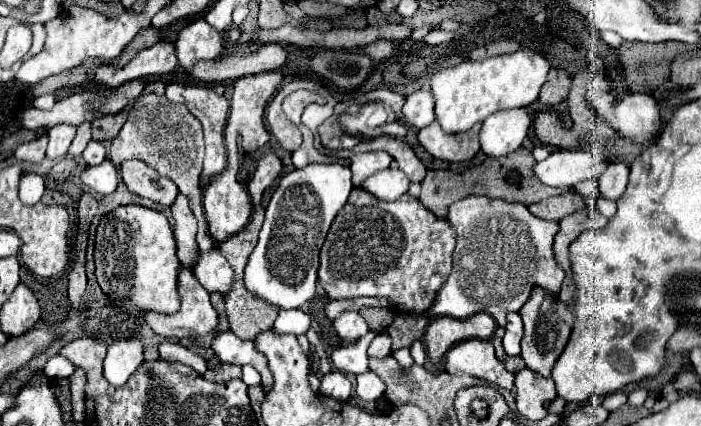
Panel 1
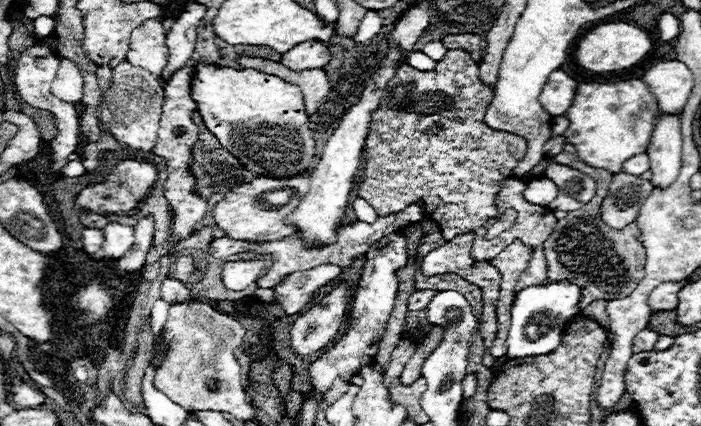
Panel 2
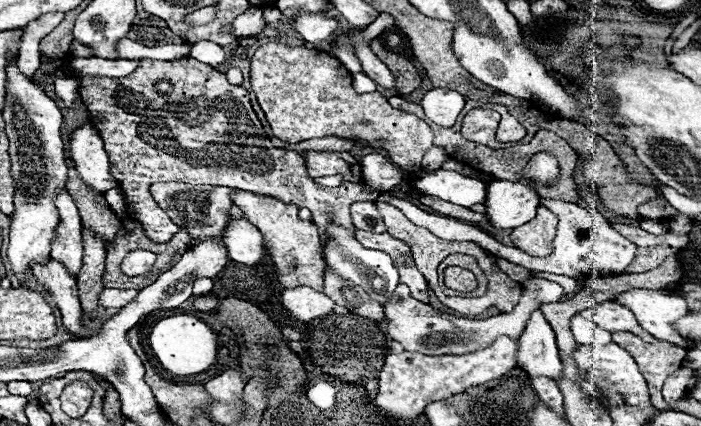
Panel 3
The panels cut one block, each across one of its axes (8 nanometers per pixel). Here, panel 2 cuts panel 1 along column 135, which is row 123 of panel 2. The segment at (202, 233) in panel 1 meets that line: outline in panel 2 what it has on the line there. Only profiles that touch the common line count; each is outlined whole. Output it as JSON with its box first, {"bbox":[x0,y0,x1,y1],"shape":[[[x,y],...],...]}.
{"bbox":[100,60,164,152],"shape":[[[126,60],[114,68],[112,88],[104,92],[104,100],[100,106],[100,122],[104,130],[112,132],[124,148],[150,152],[158,138],[158,122],[162,116],[164,104],[164,86],[160,86],[158,78],[152,76],[144,68],[136,68]]]}

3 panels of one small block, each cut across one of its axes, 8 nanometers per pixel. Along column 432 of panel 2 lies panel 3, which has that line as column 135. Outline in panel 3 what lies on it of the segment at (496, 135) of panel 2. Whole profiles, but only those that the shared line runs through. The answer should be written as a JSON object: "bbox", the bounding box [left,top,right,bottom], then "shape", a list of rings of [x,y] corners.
{"bbox":[80,58,380,244],"shape":[[[144,58],[138,68],[124,78],[98,74],[82,76],[80,96],[90,112],[90,122],[104,140],[110,174],[122,188],[130,214],[128,218],[140,222],[144,234],[152,242],[164,244],[178,232],[178,226],[174,226],[164,210],[154,204],[154,198],[150,198],[148,186],[154,182],[178,180],[228,186],[306,206],[312,210],[312,222],[318,226],[322,240],[328,240],[324,228],[330,220],[338,220],[338,224],[352,228],[352,202],[374,200],[380,194],[366,184],[346,182],[338,188],[324,188],[310,180],[304,152],[326,152],[330,144],[336,150],[342,138],[308,140],[296,146],[276,148],[250,106],[248,90],[228,84],[222,72],[194,58],[170,62]]]}

